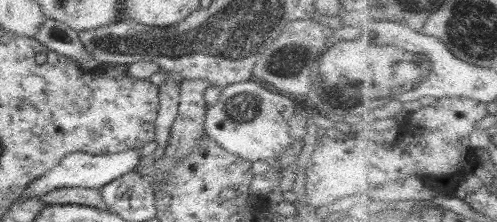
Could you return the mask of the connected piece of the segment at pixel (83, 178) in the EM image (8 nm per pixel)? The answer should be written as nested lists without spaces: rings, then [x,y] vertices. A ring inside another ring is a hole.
[[[150,147],[147,149],[130,149],[117,154],[103,156],[88,155],[83,152],[68,154],[68,156],[64,156],[64,158],[62,158],[56,166],[48,170],[48,172],[28,183],[26,190],[24,190],[24,193],[20,195],[20,199],[16,202],[24,202],[24,200],[30,198],[39,199],[42,194],[46,194],[46,192],[58,188],[90,188],[99,190],[102,186],[108,184],[108,182],[112,182],[112,180],[124,174],[133,172],[139,164],[142,154],[145,154],[149,148]]]

